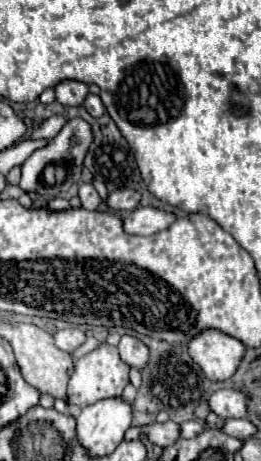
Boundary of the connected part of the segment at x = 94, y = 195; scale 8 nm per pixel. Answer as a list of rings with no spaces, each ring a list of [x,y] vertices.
[[[83,183],[79,185],[79,199],[81,199],[81,205],[89,211],[95,211],[99,205],[101,205],[101,199],[99,199],[99,193],[95,191],[93,185],[89,183]]]

